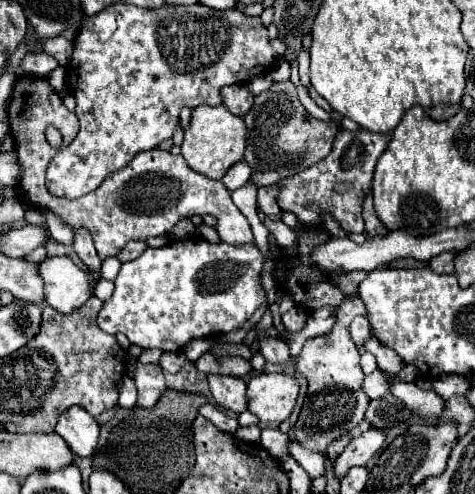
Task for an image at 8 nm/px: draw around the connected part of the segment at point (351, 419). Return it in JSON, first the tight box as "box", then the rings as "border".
{"box":[295,299,369,453],"border":[[[361,299],[345,301],[337,313],[333,329],[327,335],[307,339],[297,357],[297,369],[307,379],[309,391],[301,409],[301,417],[295,425],[295,439],[317,453],[323,453],[331,439],[337,439],[337,435],[355,429],[363,421],[363,413],[369,403],[369,397],[361,389],[363,371],[359,367],[359,351],[349,339],[349,325],[357,315],[367,315],[365,303]]]}

